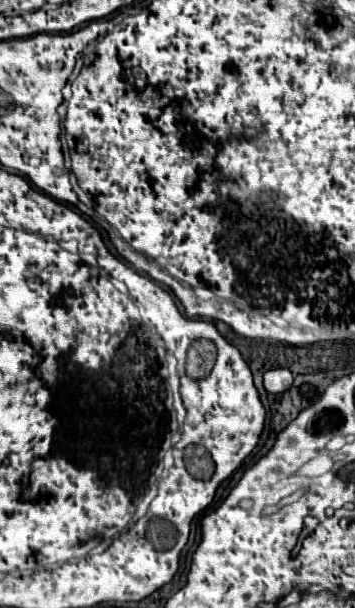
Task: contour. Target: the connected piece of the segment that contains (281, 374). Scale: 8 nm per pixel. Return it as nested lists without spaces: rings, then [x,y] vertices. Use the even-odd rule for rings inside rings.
[[[270,369],[264,373],[264,389],[268,393],[284,393],[290,389],[294,377],[288,369]]]

